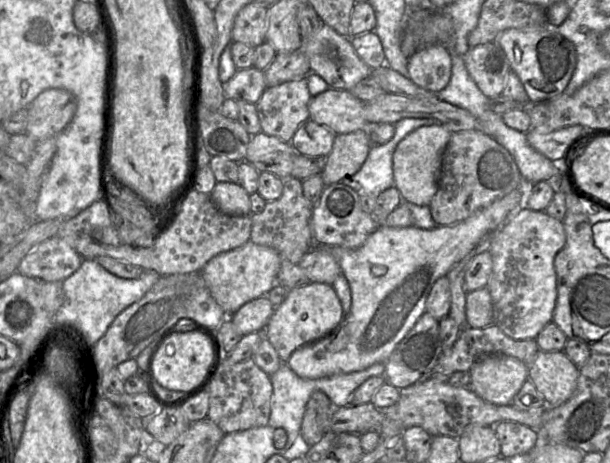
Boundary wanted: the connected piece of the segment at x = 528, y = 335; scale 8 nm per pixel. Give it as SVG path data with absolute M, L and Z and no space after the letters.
M521 207L487 240L486 248L493 258L487 284L494 305L494 323L516 340L536 339L540 331L553 321L557 299L556 254L566 243L563 221L545 211Z

